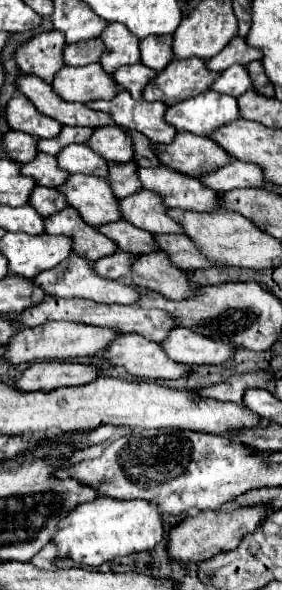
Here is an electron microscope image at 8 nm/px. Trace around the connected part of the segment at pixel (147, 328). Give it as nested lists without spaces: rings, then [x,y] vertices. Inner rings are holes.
[[[48,297],[46,301],[30,307],[16,321],[24,327],[36,327],[46,321],[60,321],[60,319],[98,325],[98,327],[114,327],[122,333],[138,333],[158,343],[160,339],[166,339],[166,331],[170,331],[170,327],[178,327],[174,325],[174,319],[166,315],[166,311],[158,311],[158,309],[142,309],[138,305],[118,305],[118,303],[90,303],[88,299],[54,299],[54,297]]]

